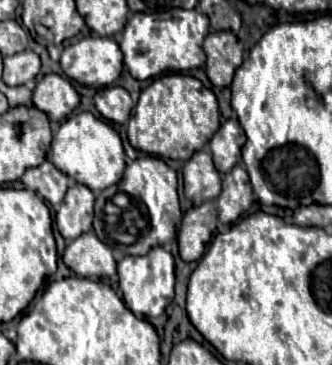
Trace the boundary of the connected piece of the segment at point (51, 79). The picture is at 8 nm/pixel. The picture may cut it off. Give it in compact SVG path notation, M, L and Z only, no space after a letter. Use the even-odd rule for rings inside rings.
M50 73L36 83L32 101L50 121L62 121L76 109L80 97L66 77Z

